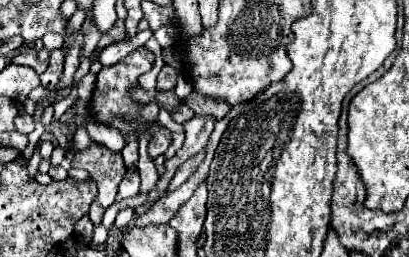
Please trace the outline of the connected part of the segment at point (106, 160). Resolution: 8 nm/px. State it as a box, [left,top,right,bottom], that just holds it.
[71,142,127,224]

